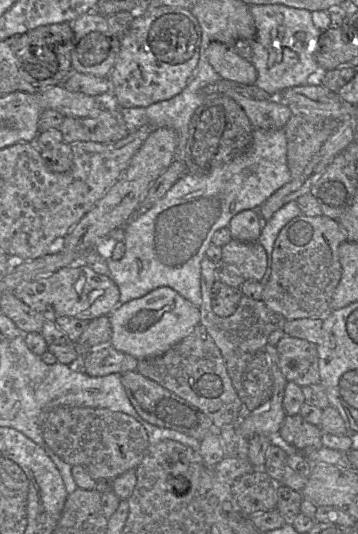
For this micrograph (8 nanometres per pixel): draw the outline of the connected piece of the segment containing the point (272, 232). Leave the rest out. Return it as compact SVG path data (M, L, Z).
M290 201L276 211L268 221L263 222L262 231L257 241L267 254L267 269L260 281L264 286L268 283L272 273L272 251L279 232L288 222L301 214L297 201Z

